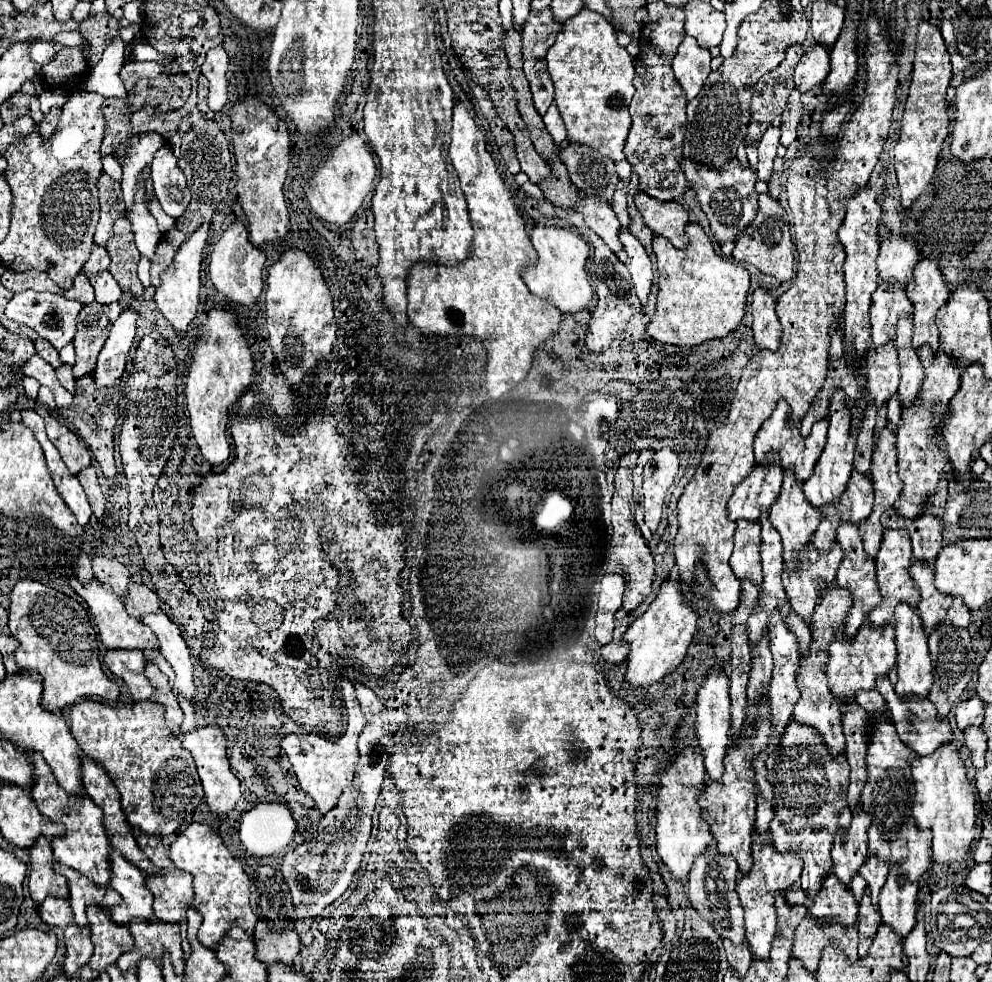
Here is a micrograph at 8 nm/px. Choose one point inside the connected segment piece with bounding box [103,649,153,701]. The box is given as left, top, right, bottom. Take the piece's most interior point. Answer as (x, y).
(129, 665)

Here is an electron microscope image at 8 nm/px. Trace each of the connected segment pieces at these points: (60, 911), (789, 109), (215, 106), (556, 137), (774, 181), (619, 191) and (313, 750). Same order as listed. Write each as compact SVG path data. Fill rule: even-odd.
M49 897L41 903L39 907L39 915L45 923L57 923L61 929L71 927L73 921L73 911L69 907L69 901L65 899L57 899L57 897Z
M797 89L789 95L789 103L781 117L781 145L785 147L797 139L797 129L799 129L801 115L803 115L803 105L801 105L799 95L801 93Z
M215 47L207 53L201 73L209 79L209 109L221 111L227 105L227 65L229 57L223 47Z
M555 103L547 109L547 113L543 115L543 121L545 121L545 127L551 133L553 141L557 145L561 145L565 141L565 127L563 127L563 121L559 117L559 111L557 111L557 105Z
M775 159L775 171L768 181L768 193L774 199L779 199L783 187L781 187L781 175L783 175L783 159Z
M619 181L617 183L617 189L615 189L615 201L613 201L613 211L615 215L619 217L621 221L621 227L627 229L629 227L629 213L627 213L627 193L629 193L629 187Z
M349 679L343 681L341 685L343 689L343 701L345 701L345 707L347 707L347 731L343 737L339 737L337 741L327 741L325 737L315 737L315 735L293 735L293 737L285 737L281 741L281 749L285 751L285 761L291 763L291 781L295 781L297 787L301 793L307 793L309 797L313 797L313 801L317 803L317 809L321 813L327 813L331 811L343 789L349 787L353 783L353 777L355 777L355 769L357 769L357 763L359 763L359 751L357 751L357 737L361 733L361 729L365 727L365 717L357 705L357 699L355 699L355 689L353 685L349 683Z

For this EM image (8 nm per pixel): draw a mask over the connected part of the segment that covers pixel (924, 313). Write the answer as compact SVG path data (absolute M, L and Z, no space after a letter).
M919 261L915 265L915 281L905 289L913 303L913 347L929 345L939 351L939 333L935 325L935 315L949 299L949 287L939 271L937 261Z

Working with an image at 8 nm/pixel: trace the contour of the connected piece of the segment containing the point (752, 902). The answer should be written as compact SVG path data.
M753 835L753 869L737 881L737 893L739 893L741 905L745 909L747 943L749 943L749 949L751 949L755 959L761 959L761 961L769 959L771 941L773 941L775 923L777 923L775 895L783 895L787 891L787 887L795 885L801 877L801 869L803 869L801 859L797 859L791 853L785 853L785 855L777 853L773 849L773 845L761 847L761 839L757 839Z

